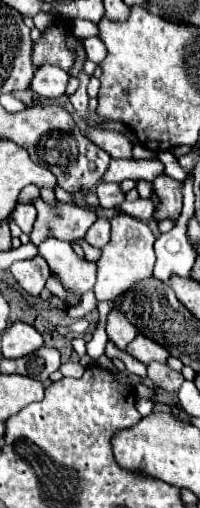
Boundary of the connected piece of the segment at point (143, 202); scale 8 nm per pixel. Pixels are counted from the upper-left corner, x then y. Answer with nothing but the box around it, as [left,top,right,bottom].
[117,198,155,220]

